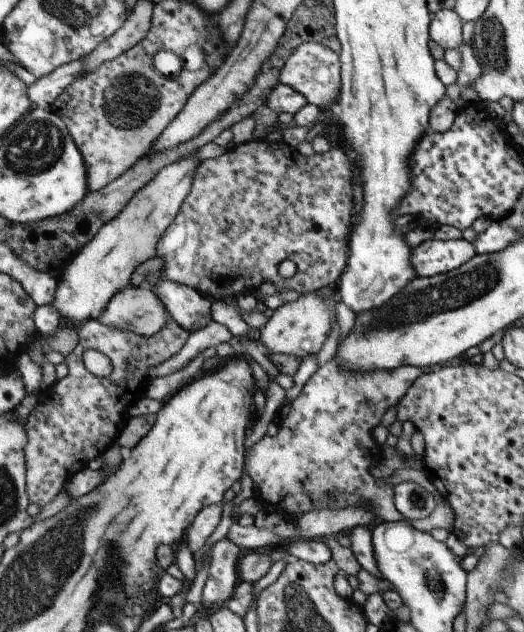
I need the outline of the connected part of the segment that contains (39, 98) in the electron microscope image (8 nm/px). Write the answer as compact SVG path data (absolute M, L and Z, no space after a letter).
M74 59L27 86L27 97L33 107L49 109L55 98L84 73L84 61Z

